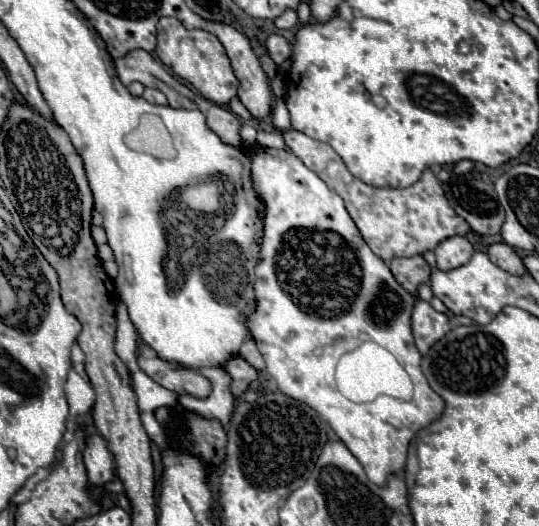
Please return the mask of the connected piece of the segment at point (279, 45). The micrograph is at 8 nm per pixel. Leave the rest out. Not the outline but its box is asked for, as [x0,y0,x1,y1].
[267,34,291,66]

